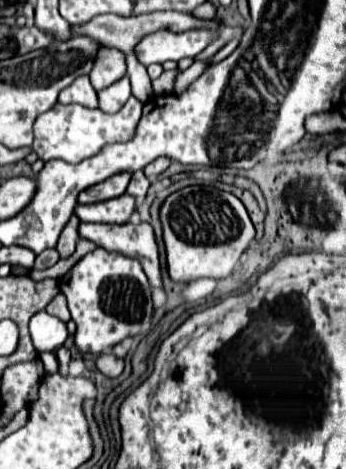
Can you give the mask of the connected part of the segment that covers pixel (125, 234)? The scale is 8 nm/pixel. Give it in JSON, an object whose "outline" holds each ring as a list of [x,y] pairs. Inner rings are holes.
{"outline":[[[79,223],[79,237],[93,241],[95,245],[107,251],[119,251],[129,257],[141,261],[149,283],[157,289],[163,289],[161,281],[161,265],[159,265],[159,247],[155,241],[153,227],[149,223],[139,225],[93,225],[93,223]]]}

